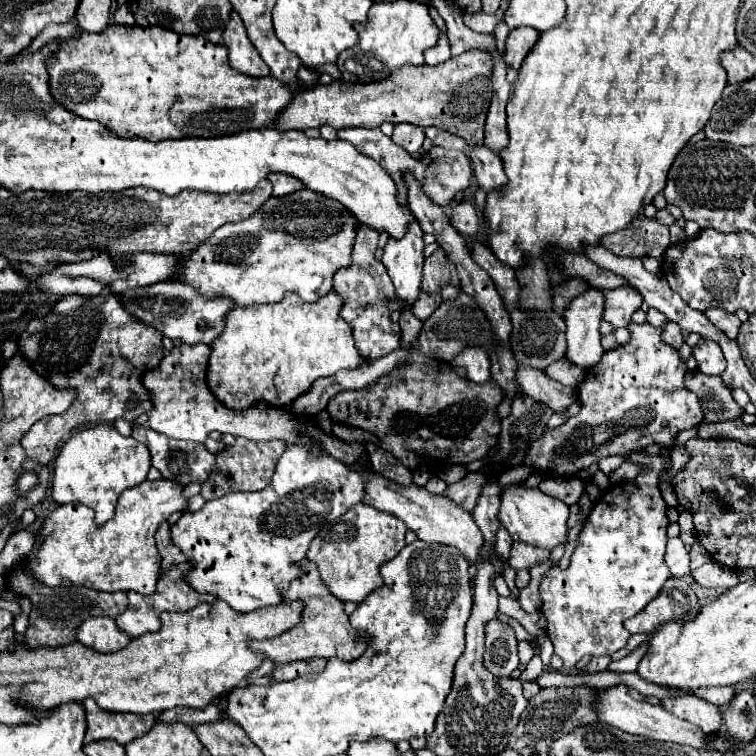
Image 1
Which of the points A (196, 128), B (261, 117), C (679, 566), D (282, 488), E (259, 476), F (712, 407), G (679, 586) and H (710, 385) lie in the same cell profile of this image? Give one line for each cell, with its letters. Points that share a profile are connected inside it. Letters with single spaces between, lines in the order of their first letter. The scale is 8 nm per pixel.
A B
C
D
E
F H
G

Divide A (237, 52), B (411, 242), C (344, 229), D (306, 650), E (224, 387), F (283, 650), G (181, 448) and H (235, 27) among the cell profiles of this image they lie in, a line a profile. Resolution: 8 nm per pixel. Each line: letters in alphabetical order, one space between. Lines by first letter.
A H
B
C
D F
E
G

